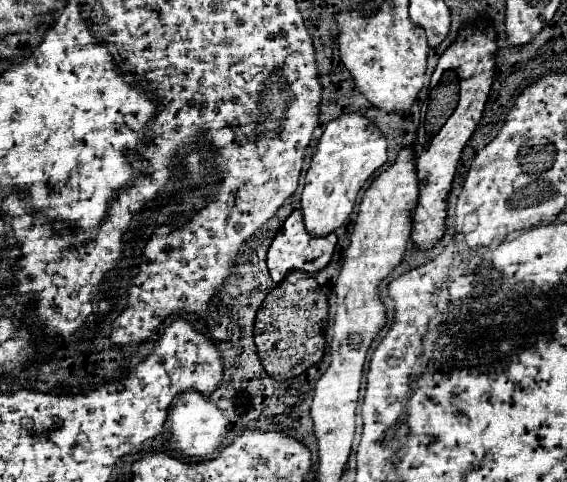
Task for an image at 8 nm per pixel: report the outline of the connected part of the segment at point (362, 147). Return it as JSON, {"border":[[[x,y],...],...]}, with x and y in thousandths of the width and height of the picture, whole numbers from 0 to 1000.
{"border":[[[605,234],[577,255],[552,334],[538,359],[538,388],[531,400],[538,475],[556,492],[570,492],[601,471],[626,429],[633,392],[679,334],[683,293],[654,247],[633,234]]]}

